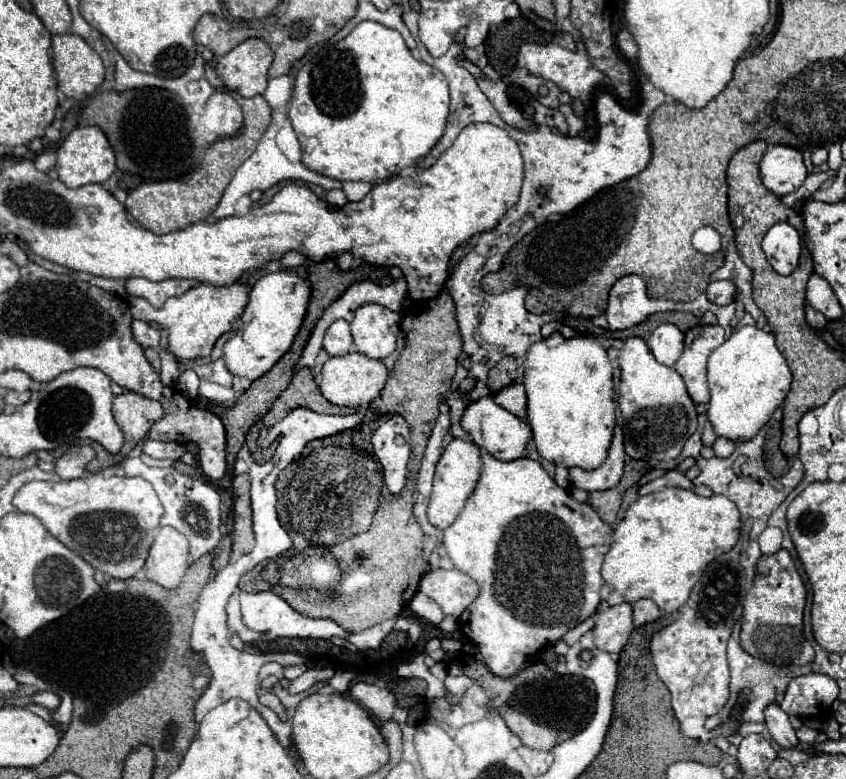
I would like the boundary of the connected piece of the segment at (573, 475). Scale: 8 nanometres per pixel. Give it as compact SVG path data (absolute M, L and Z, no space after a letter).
M615 427L615 435L609 447L609 455L605 463L593 471L585 471L579 467L569 469L569 479L573 487L583 491L605 491L615 487L621 481L624 465L629 461L628 455L623 451L623 431Z

